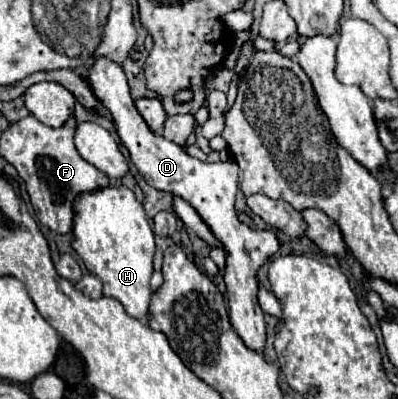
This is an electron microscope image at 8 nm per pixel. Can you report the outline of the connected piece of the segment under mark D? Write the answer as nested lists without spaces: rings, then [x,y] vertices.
[[[97,59],[95,65],[87,71],[87,81],[93,93],[97,95],[97,99],[101,99],[103,107],[113,115],[113,123],[117,127],[121,143],[127,147],[131,161],[135,163],[139,173],[145,177],[145,181],[155,189],[173,193],[177,197],[183,197],[187,203],[191,203],[195,211],[201,215],[201,219],[207,223],[215,239],[221,243],[225,251],[223,277],[225,277],[225,285],[229,293],[227,299],[229,299],[231,325],[249,349],[255,349],[257,353],[261,353],[265,347],[265,313],[257,303],[257,289],[259,289],[257,271],[269,259],[269,255],[279,251],[281,241],[269,229],[265,231],[251,229],[249,225],[239,221],[235,209],[239,173],[237,163],[199,161],[191,157],[181,145],[167,141],[159,133],[153,133],[147,127],[145,119],[135,109],[135,103],[129,95],[125,73],[117,63],[109,59]]]

